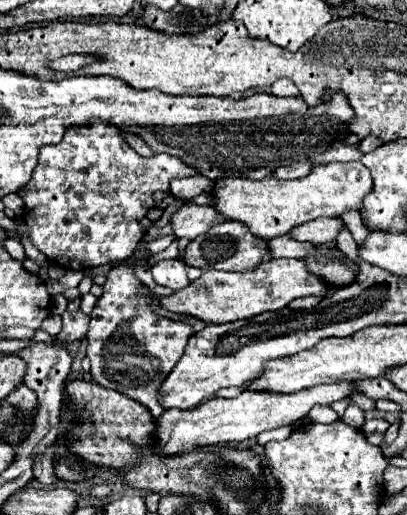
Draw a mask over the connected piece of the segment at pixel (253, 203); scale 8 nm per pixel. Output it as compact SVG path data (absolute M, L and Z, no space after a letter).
M360 161L350 163L326 163L312 165L312 171L302 179L280 181L266 175L260 181L250 181L242 177L230 177L216 181L214 207L230 221L246 223L248 229L262 237L274 239L288 233L294 225L312 221L316 217L340 217L342 213L354 209L360 211L364 197L372 191L372 175Z

